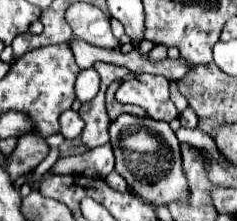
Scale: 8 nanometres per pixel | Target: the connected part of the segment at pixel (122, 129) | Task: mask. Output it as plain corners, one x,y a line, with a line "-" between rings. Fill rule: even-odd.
122,113
116,121
110,123
110,143
120,143
120,151
116,153
116,171
126,179
126,183
132,187
132,191
144,199
146,203
152,205
168,205
172,201
180,201
180,203
188,203
190,201
190,189
188,189
188,181
186,175
182,171
182,153
180,153
180,143
176,139
176,133
172,131
172,127
166,121
156,121
150,117
136,117
130,113
-
138,131
150,131
152,135
156,135
162,145
152,149
152,153
148,151
134,151
130,145
124,145
124,139
128,135
134,135

